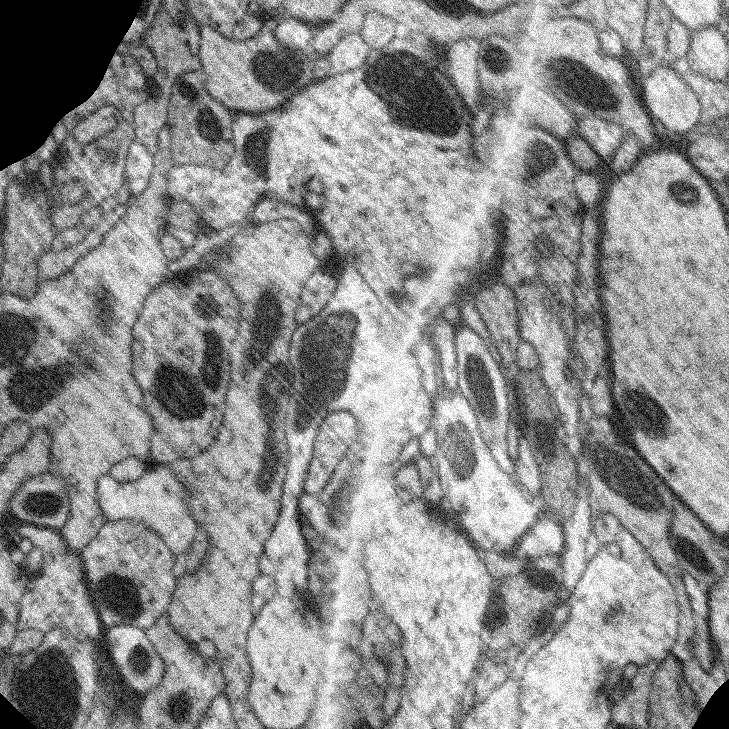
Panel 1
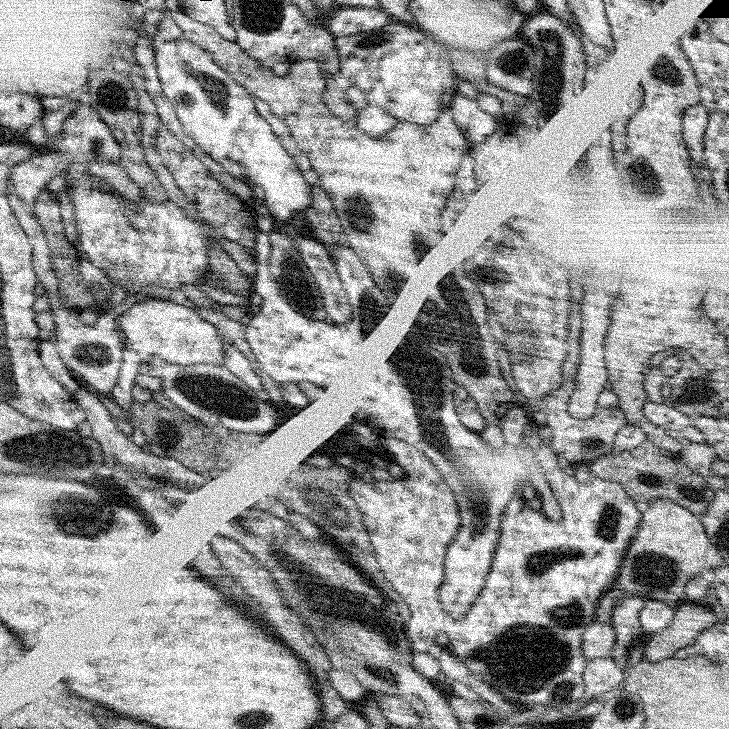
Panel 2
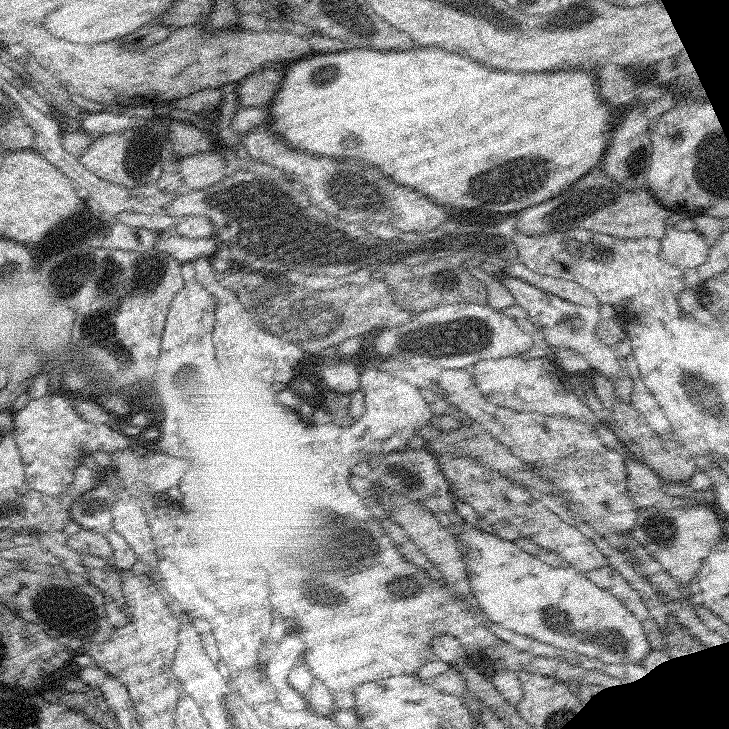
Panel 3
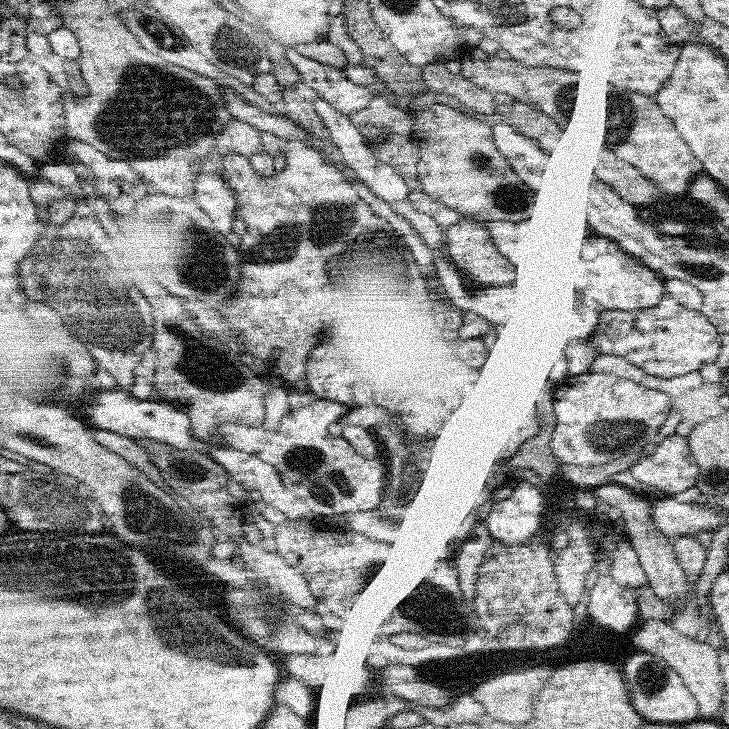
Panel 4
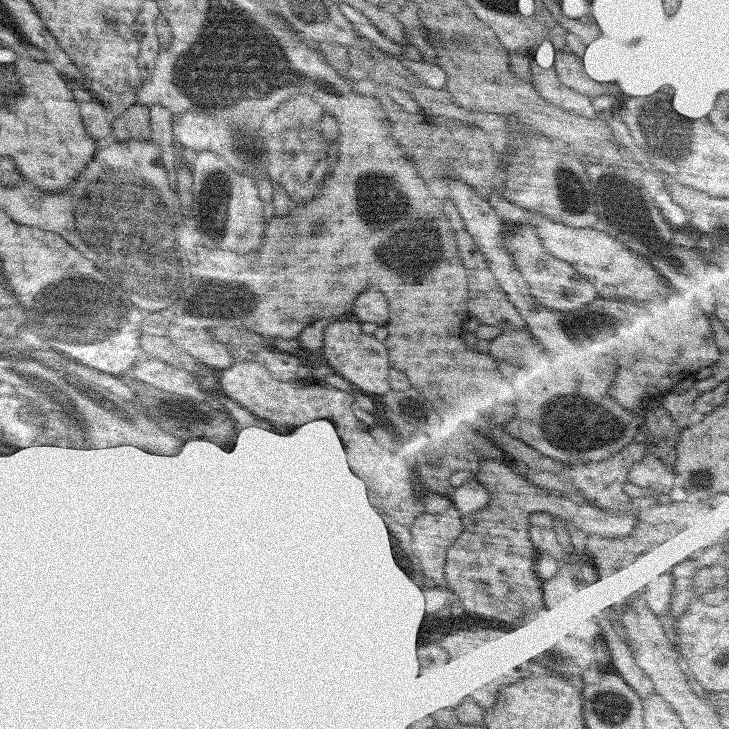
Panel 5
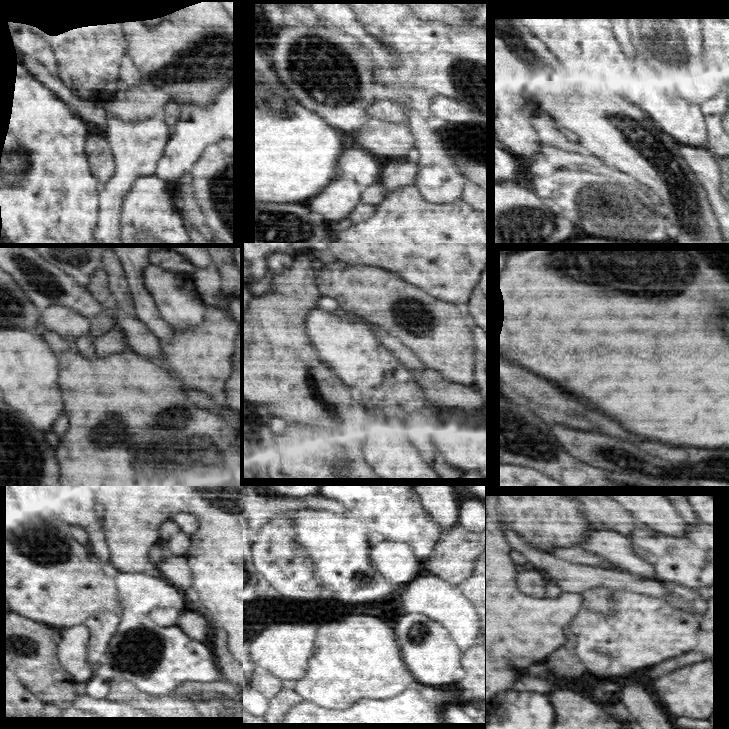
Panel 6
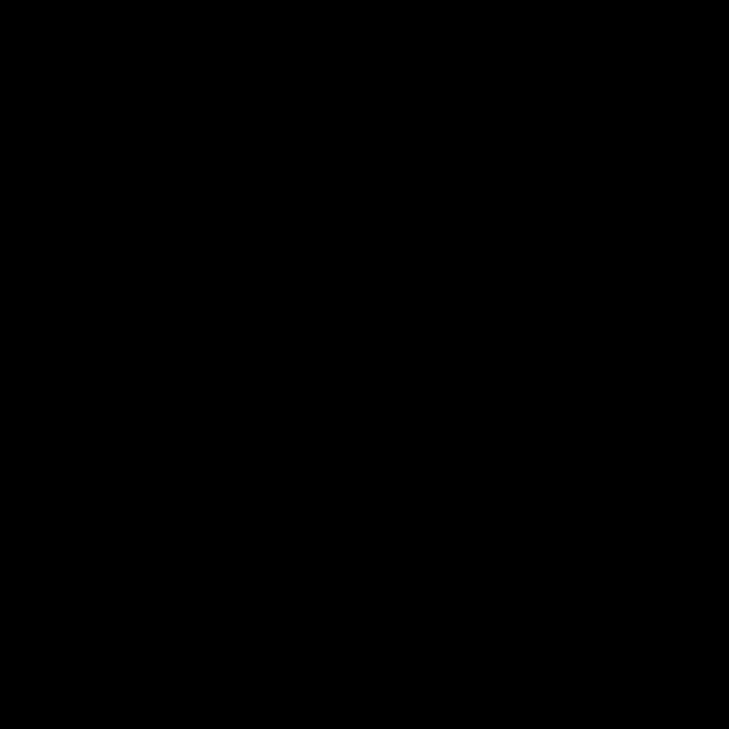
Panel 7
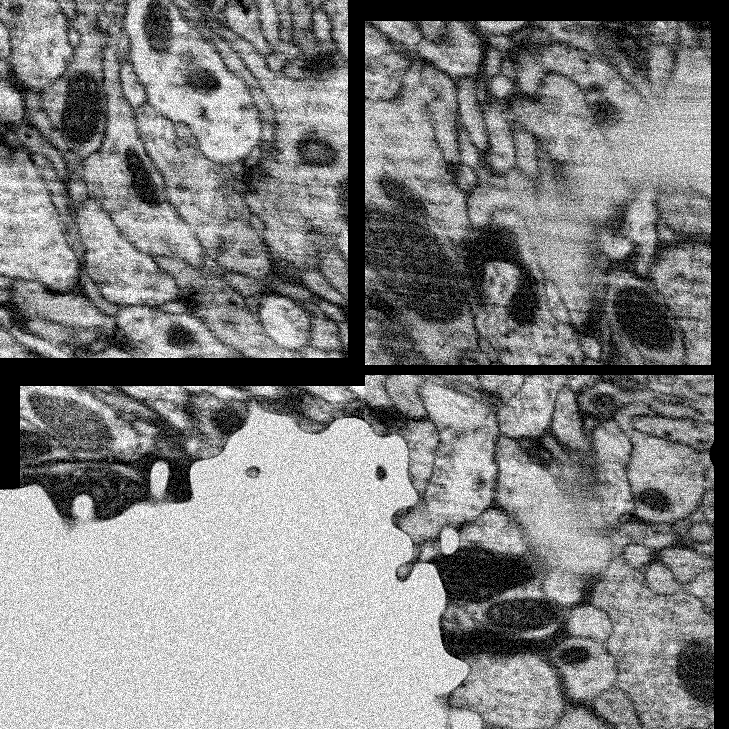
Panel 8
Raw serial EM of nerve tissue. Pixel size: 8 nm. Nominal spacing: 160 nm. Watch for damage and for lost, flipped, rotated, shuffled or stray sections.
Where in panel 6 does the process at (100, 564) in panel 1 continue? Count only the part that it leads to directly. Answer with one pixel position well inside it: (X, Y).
(175, 293)

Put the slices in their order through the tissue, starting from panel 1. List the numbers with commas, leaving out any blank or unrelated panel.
1, 2, 3, 8, 6, 4, 5

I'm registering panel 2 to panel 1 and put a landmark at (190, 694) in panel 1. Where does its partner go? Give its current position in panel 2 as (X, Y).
(257, 23)

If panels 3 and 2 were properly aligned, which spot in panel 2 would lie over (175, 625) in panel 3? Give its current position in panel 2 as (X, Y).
(600, 325)

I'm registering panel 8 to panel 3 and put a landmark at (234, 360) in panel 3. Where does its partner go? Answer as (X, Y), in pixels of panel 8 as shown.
(421, 463)

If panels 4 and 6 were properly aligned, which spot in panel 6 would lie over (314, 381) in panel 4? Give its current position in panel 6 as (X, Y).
(143, 565)

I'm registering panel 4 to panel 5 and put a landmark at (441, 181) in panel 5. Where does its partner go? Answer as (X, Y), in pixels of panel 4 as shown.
(384, 199)

